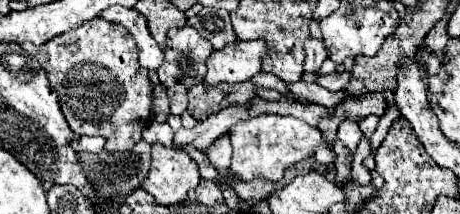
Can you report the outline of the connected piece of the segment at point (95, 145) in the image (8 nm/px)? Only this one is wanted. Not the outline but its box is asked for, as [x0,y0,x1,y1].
[70,135,106,153]

